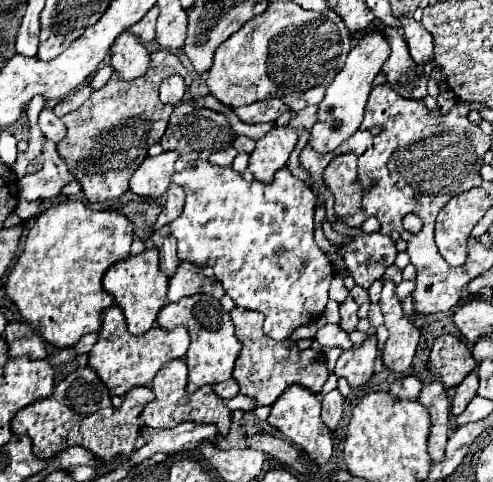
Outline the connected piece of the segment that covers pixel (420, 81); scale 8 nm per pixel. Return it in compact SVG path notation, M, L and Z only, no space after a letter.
M372 22L372 26L380 26L382 30L386 30L386 38L390 42L392 54L386 60L386 64L382 66L382 72L388 76L390 86L404 98L424 98L426 96L426 76L422 72L422 66L416 64L410 54L408 54L408 46L402 38L402 34L398 32L398 28L388 28L382 26L380 22Z

